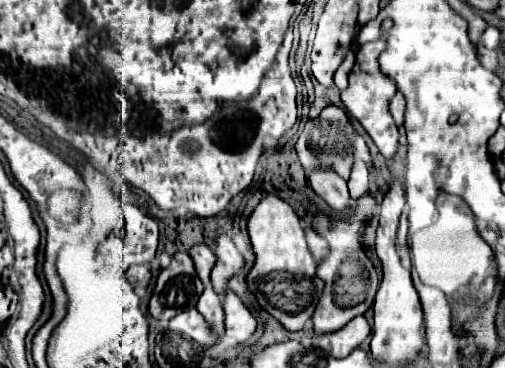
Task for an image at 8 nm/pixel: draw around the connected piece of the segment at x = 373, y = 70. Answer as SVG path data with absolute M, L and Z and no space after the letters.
M386 19L382 23L382 38L368 42L358 48L358 61L362 61L362 67L360 63L354 65L352 73L350 73L350 85L346 91L340 93L342 97L342 103L346 107L346 111L358 119L362 123L362 127L368 131L368 135L372 137L372 141L376 143L378 151L390 161L394 159L396 151L398 151L398 129L394 125L394 119L390 115L389 103L390 99L394 97L396 93L396 87L394 87L394 81L390 81L386 75L380 73L380 67L378 67L378 57L380 53L386 48L386 34L391 29L393 22L391 19Z

